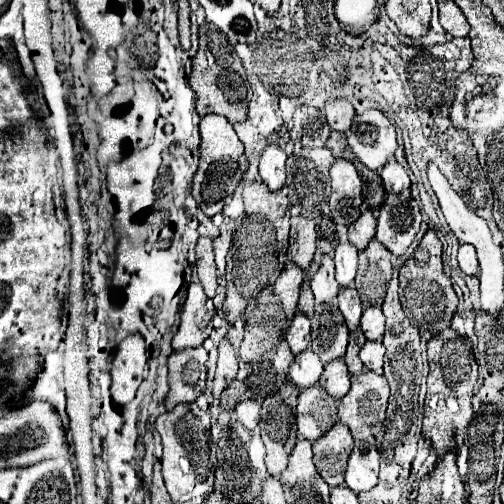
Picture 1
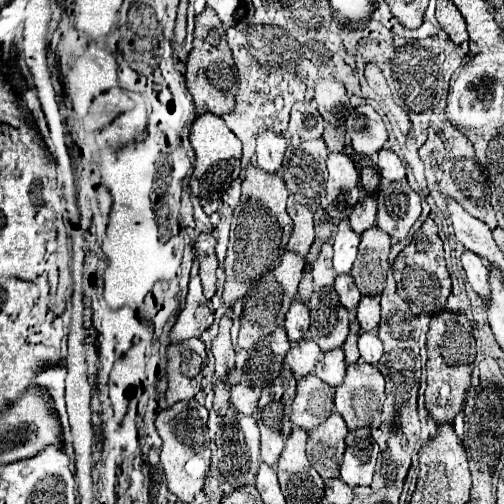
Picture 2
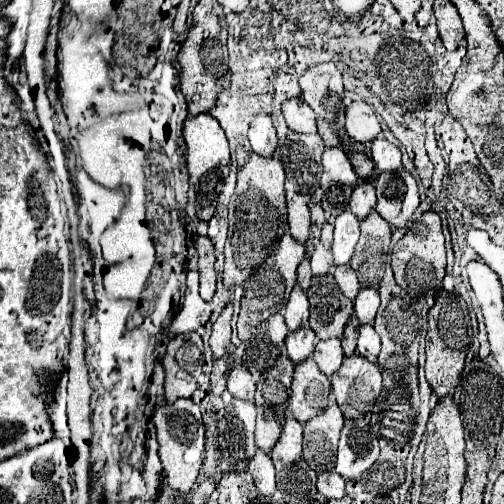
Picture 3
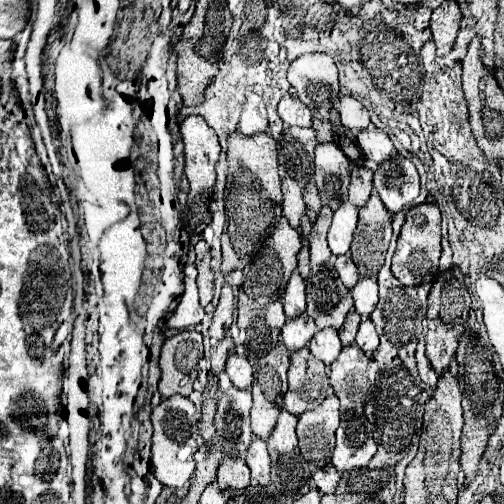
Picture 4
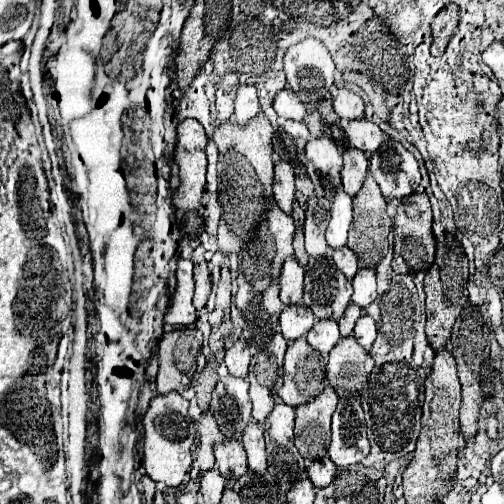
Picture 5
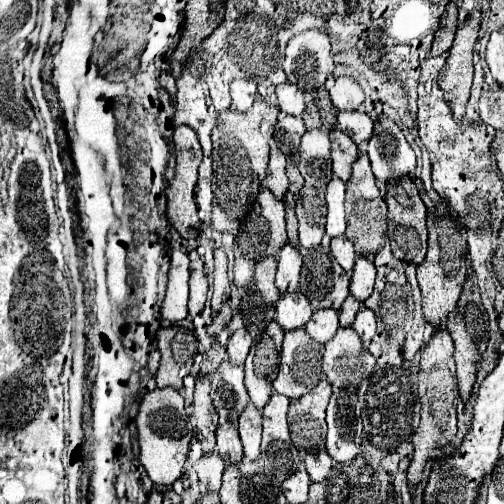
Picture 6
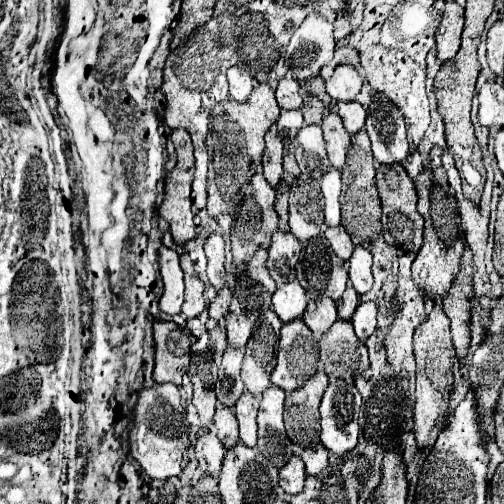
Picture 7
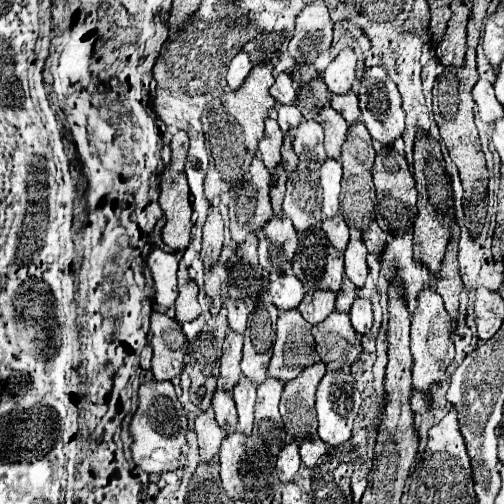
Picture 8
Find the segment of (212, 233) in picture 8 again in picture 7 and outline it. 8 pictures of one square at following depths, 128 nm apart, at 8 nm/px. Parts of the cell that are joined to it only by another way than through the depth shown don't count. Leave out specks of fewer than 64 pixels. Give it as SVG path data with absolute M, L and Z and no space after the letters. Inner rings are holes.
M212 234L206 240L206 256L208 256L208 278L216 292L226 284L224 280L224 240L220 234Z

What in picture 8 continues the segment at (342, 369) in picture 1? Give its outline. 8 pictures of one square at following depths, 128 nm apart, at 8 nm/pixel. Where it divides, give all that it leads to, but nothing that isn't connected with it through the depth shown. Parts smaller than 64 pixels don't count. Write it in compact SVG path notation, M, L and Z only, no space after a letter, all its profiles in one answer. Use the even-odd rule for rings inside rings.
M306 292L298 310L306 322L316 326L334 312L334 302L336 296L332 292Z

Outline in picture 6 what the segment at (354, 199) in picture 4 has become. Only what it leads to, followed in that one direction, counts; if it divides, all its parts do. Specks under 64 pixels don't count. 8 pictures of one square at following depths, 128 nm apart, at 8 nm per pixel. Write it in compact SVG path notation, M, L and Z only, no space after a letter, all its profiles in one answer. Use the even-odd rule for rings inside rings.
M334 128L330 132L330 140L332 140L334 174L342 182L348 182L352 178L352 166L360 154L360 150L356 144L352 144L352 140L348 140L348 136L344 136L344 132L340 132L340 128Z

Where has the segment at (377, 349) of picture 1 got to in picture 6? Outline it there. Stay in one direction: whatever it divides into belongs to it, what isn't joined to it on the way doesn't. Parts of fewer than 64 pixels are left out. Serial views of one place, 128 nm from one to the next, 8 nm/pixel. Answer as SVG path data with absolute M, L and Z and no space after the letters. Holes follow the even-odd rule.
M362 308L358 314L356 314L356 320L352 324L352 328L358 332L358 336L362 338L364 346L370 344L372 336L376 334L376 320L374 320L374 312L368 310L368 308Z

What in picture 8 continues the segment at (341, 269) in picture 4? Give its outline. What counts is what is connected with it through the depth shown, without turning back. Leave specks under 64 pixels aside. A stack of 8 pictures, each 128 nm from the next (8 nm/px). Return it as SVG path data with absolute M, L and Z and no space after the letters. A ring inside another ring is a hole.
M334 216L330 220L324 220L322 222L322 230L326 232L330 244L338 250L338 252L344 252L346 246L348 246L348 226L346 222L342 220L342 216Z

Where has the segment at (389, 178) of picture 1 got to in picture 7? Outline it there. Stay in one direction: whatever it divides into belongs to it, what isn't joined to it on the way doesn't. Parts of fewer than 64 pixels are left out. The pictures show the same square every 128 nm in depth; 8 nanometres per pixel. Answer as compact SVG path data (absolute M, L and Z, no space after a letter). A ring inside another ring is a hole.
M340 102L338 104L338 116L344 120L344 128L350 134L356 134L364 128L366 122L366 110L358 102Z

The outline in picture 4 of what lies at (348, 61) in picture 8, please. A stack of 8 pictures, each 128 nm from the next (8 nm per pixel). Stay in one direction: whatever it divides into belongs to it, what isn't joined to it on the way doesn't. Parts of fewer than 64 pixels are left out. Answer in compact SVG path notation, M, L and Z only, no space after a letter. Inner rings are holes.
M344 96L340 98L340 118L342 118L342 124L354 132L360 132L360 130L366 130L372 122L370 122L370 114L368 110L364 108L362 102L358 102L356 98L352 96Z

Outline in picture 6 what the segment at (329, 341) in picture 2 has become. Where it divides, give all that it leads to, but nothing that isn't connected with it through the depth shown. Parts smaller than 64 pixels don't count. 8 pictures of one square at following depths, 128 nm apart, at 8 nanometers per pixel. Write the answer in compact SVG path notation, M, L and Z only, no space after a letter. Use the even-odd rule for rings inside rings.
M304 262L300 276L300 292L308 298L314 310L340 310L346 300L350 278L336 262Z

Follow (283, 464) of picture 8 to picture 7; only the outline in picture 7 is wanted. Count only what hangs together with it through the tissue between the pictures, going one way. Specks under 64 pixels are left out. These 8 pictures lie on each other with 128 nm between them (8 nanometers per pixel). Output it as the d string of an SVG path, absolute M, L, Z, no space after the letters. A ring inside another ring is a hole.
M294 456L280 470L280 486L284 488L286 494L300 494L304 490L304 480L306 480L304 462L298 456Z

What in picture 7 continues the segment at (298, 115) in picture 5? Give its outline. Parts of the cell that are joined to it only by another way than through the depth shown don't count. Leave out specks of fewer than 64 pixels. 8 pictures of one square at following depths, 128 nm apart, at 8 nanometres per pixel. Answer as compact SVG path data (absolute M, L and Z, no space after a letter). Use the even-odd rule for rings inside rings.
M282 78L276 88L276 100L278 100L278 106L284 110L298 110L302 106L298 82L290 78Z

